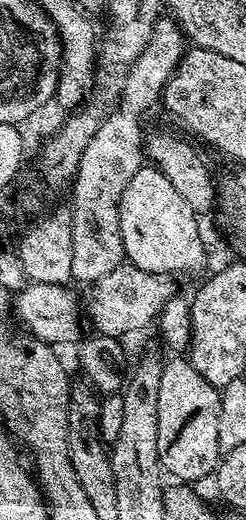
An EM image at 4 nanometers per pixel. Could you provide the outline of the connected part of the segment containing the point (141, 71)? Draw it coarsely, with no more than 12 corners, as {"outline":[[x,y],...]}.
{"outline":[[153,24],[71,181],[71,270],[97,281],[125,260],[117,203],[146,159],[141,108],[187,51]]}

